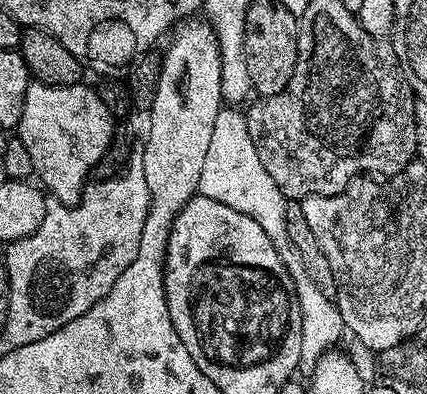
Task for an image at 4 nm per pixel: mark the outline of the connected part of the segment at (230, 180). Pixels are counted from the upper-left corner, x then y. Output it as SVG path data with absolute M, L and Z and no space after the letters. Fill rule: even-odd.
M226 106L219 113L219 117L215 117L211 149L203 161L203 173L199 177L197 189L211 201L219 201L251 217L261 226L263 233L271 237L271 245L275 245L287 273L291 273L295 293L299 297L299 313L303 313L303 353L299 371L305 377L312 375L319 357L340 344L337 342L341 339L341 331L346 330L345 322L341 319L341 311L336 302L323 297L323 292L317 288L315 281L307 277L303 261L287 233L286 197L279 185L271 181L271 173L263 169L263 161L259 161L259 153L255 153L255 141L251 141L251 133L247 133L247 121L236 106Z

